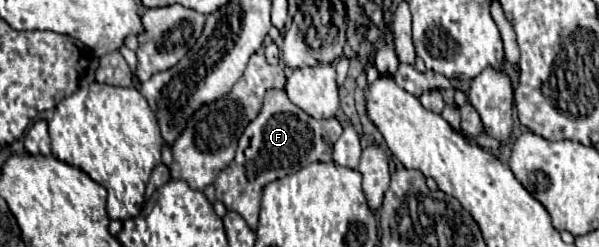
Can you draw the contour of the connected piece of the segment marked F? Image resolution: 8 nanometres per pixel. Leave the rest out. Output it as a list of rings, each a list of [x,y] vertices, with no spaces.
[[[269,91],[263,111],[245,127],[243,135],[239,137],[235,159],[215,179],[217,199],[223,201],[229,211],[241,213],[247,225],[255,231],[263,187],[275,179],[299,171],[301,167],[307,167],[313,161],[331,161],[335,139],[331,129],[337,129],[337,135],[341,135],[339,127],[341,125],[335,119],[317,121],[309,117],[303,109],[289,101],[285,91]]]

